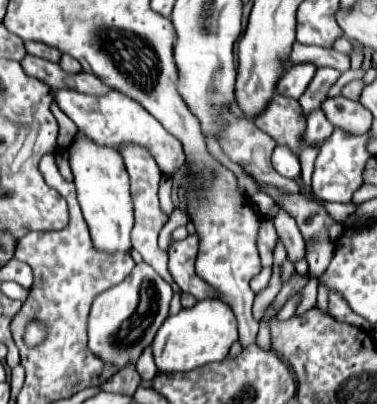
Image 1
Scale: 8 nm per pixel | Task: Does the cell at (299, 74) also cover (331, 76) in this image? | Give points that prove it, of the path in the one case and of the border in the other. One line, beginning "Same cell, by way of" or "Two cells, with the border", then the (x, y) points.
Two cells, with the border (298, 99), (304, 94), (319, 68)

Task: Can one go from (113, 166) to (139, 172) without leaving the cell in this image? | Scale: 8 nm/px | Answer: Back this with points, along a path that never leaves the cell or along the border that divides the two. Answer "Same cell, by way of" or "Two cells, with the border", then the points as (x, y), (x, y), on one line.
Two cells, with the border (119, 150), (119, 152), (122, 154), (124, 165), (126, 166), (129, 175), (130, 193), (133, 201), (134, 226), (131, 232), (132, 248)

